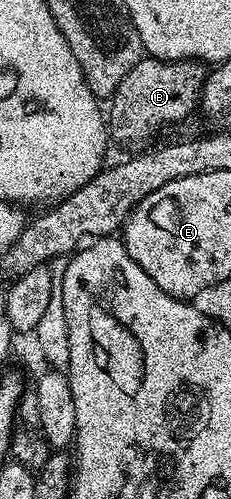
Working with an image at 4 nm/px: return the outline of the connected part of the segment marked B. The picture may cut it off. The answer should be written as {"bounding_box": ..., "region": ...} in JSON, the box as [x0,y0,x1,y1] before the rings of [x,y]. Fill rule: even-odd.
{"bounding_box":[108,55,208,147],"region":[[[146,55],[143,56],[142,60],[136,63],[136,67],[132,67],[132,71],[128,71],[128,75],[124,75],[124,79],[120,79],[120,87],[117,91],[115,91],[112,100],[109,102],[108,105],[108,133],[111,138],[114,137],[116,140],[119,141],[122,145],[140,145],[136,147],[142,147],[146,144],[145,141],[150,141],[153,139],[154,136],[157,135],[161,129],[166,129],[169,125],[174,125],[177,121],[182,121],[185,119],[186,116],[189,115],[193,109],[196,109],[199,106],[200,98],[202,96],[202,84],[206,82],[206,75],[208,69],[203,62],[196,60],[196,61],[161,61],[160,59],[156,59],[155,57]]]}

